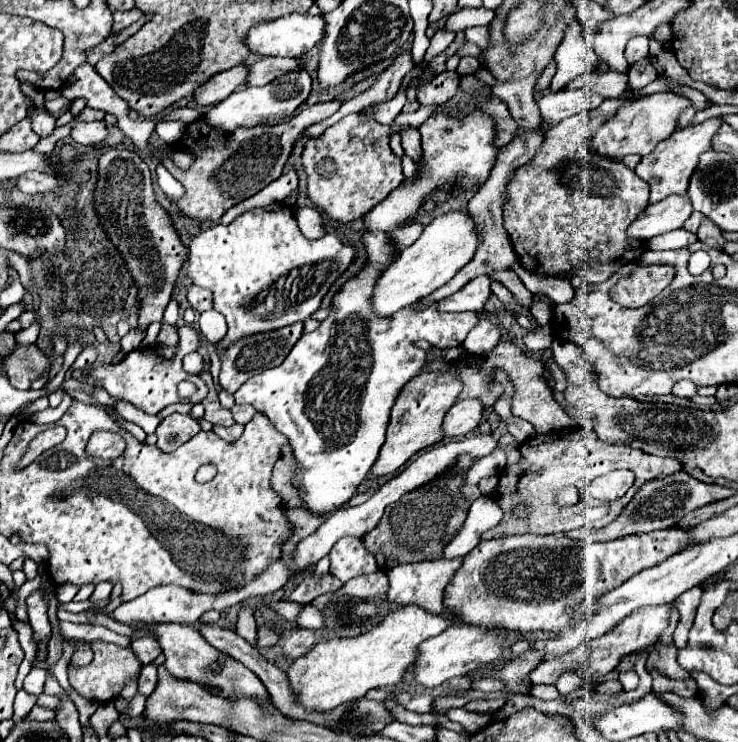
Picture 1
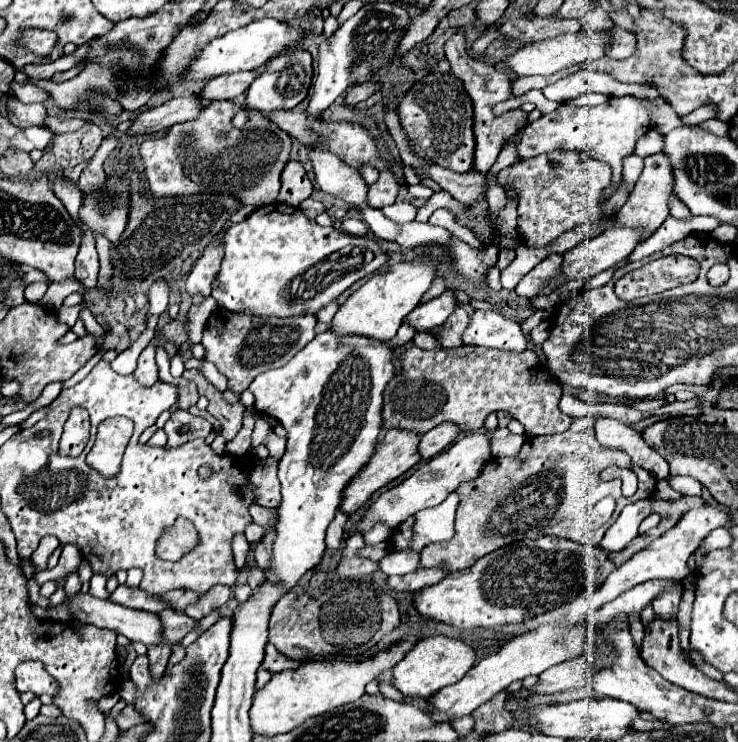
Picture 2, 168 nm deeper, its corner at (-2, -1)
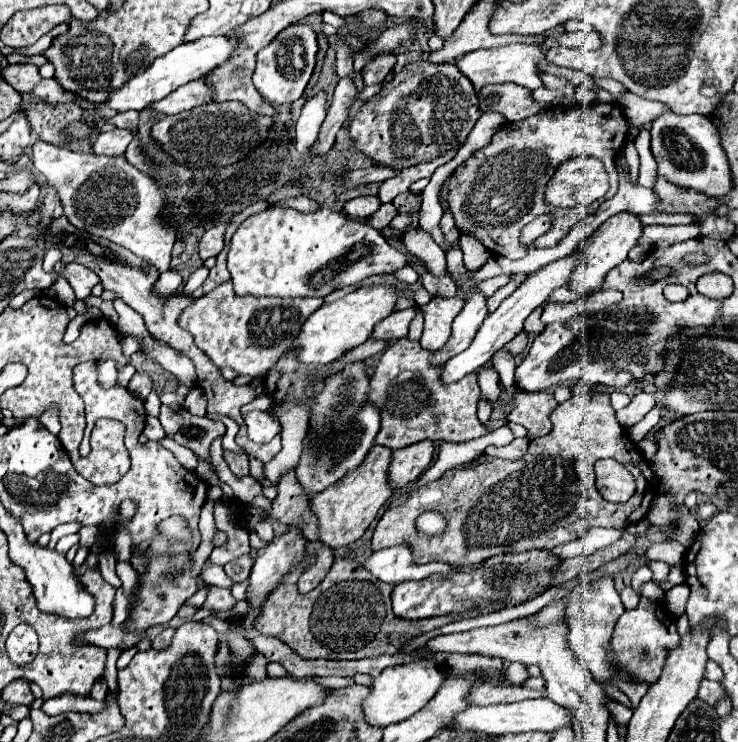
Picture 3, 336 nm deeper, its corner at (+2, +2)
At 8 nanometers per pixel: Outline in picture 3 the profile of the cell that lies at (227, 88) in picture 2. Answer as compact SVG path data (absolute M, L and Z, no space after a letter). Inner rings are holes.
M195 80L195 82L183 84L181 88L171 92L163 100L151 104L151 110L173 116L173 114L191 110L191 108L195 108L199 104L207 104L207 102L211 102L211 88L203 80Z

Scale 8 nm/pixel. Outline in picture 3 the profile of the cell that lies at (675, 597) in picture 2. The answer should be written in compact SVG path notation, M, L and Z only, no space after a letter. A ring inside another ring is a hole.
M653 560L653 562L649 562L649 568L653 570L653 582L663 582L665 578L667 578L667 574L669 574L669 570L671 570L671 566L667 564L667 562L661 562L661 560Z

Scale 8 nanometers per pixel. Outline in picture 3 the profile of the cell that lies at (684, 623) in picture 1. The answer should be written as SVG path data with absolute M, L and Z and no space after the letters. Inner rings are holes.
M679 584L679 586L675 586L675 588L671 588L671 590L667 592L667 596L665 596L667 608L679 618L679 616L683 614L683 608L685 608L687 598L689 598L689 588L687 588L687 584Z

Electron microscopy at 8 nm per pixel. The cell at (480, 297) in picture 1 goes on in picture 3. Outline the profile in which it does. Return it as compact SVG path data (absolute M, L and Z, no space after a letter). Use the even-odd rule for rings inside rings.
M401 310L401 312L393 312L391 316L387 316L387 320L381 320L375 326L375 332L371 332L371 338L379 338L379 340L397 340L401 336L407 336L409 330L409 322L413 320L415 310Z

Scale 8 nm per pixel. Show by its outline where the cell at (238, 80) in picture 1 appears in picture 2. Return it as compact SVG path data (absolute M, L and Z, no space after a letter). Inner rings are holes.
M199 93L171 99L159 107L147 109L145 113L135 117L135 125L127 131L127 135L153 135L159 131L167 131L175 123L183 123L195 119L203 109L203 99Z

